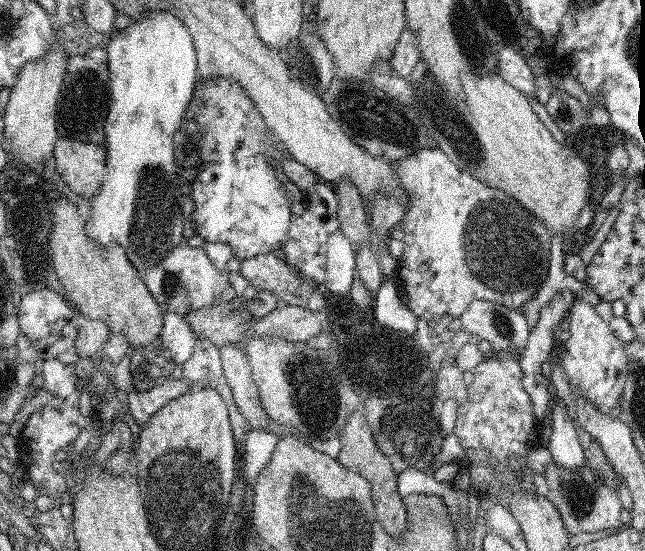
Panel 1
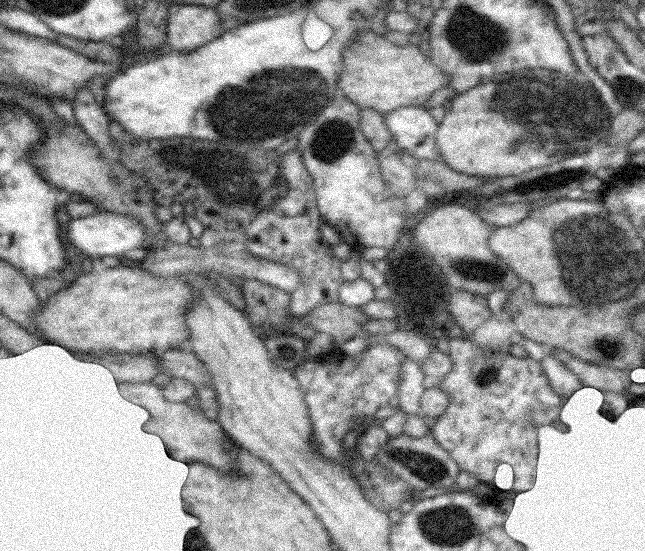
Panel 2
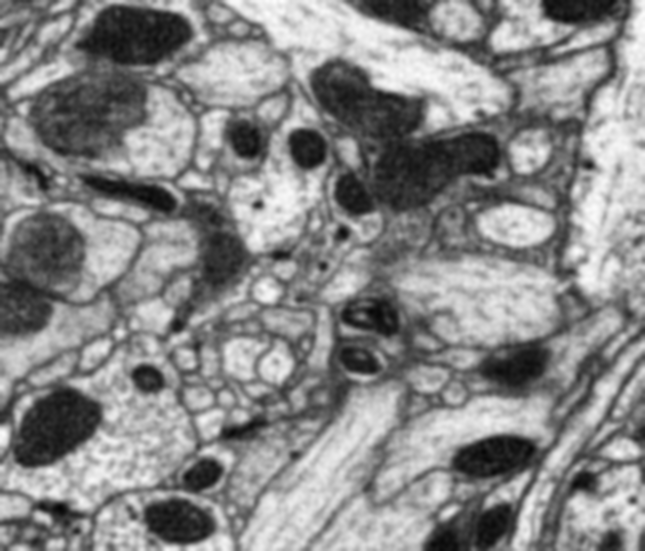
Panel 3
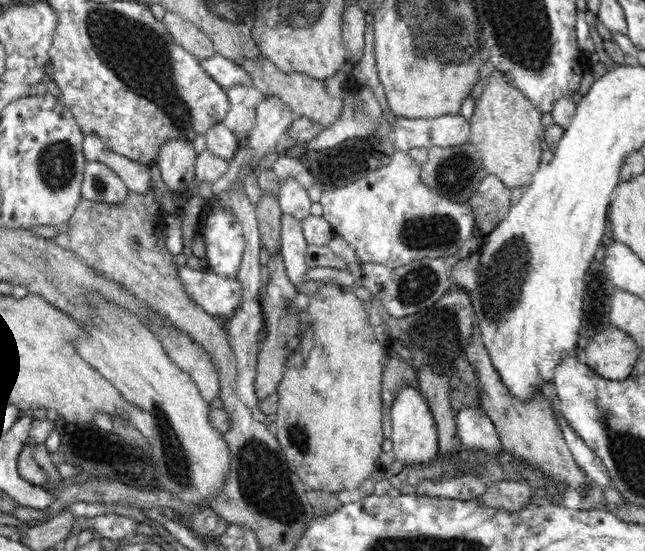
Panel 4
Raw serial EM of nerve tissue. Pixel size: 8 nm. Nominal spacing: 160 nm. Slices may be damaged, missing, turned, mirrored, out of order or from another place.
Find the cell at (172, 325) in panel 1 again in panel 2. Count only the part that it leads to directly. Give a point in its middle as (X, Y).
(412, 130)

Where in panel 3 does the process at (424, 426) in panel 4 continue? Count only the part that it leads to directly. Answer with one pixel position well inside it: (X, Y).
(518, 227)

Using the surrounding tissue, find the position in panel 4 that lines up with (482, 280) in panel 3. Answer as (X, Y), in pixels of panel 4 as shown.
(348, 433)

